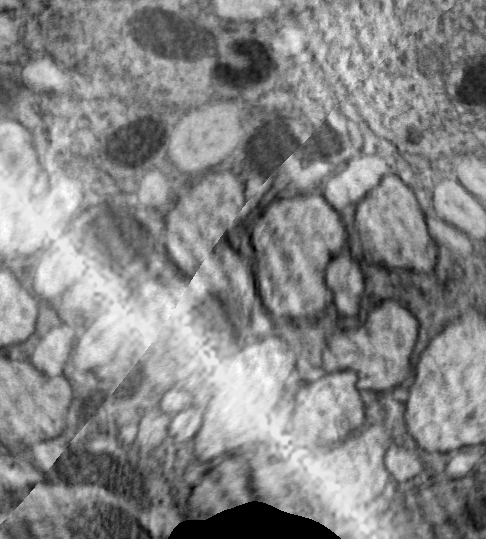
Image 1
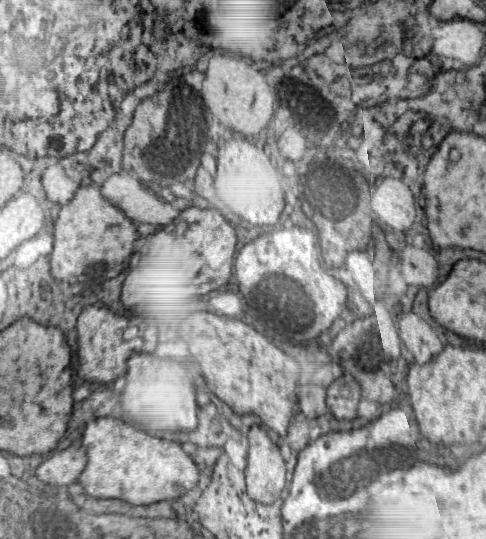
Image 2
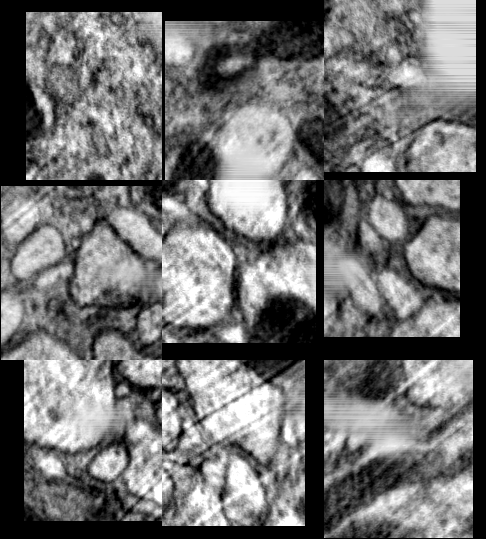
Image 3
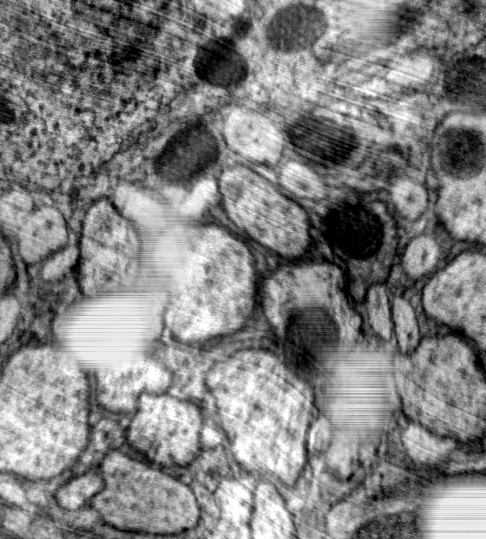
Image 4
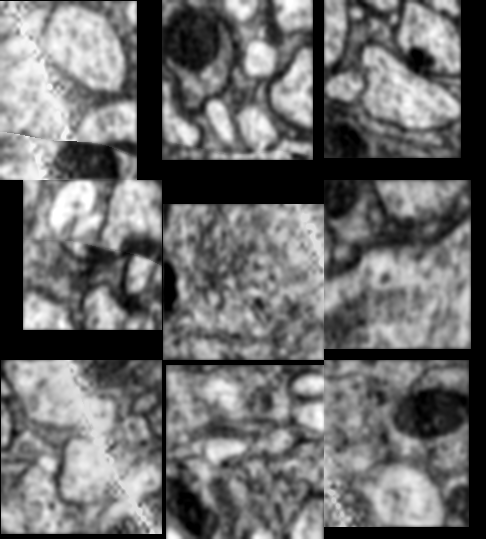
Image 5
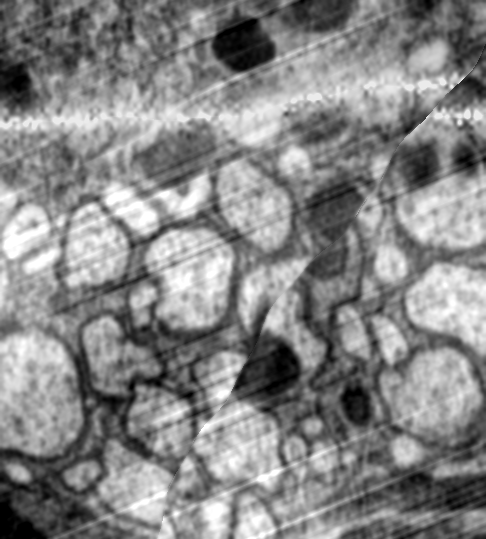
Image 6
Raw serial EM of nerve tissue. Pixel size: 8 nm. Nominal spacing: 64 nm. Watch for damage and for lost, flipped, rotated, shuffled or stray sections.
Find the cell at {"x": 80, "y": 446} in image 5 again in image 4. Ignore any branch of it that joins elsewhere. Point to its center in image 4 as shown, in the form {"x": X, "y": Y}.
{"x": 272, "y": 526}

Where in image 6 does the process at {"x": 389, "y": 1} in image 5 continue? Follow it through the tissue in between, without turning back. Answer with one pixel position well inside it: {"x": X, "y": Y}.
{"x": 113, "y": 362}

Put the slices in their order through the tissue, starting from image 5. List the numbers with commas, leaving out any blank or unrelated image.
5, 2, 3, 1, 6, 4

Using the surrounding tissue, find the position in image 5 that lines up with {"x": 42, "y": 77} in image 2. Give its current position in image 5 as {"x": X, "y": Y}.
{"x": 217, "y": 294}

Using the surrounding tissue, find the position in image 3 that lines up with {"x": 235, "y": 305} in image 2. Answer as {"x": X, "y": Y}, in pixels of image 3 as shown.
{"x": 240, "y": 336}

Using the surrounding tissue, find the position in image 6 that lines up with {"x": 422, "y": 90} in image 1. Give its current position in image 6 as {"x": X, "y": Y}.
{"x": 73, "y": 94}

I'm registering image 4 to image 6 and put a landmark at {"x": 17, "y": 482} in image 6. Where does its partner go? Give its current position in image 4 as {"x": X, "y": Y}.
{"x": 9, "y": 501}

